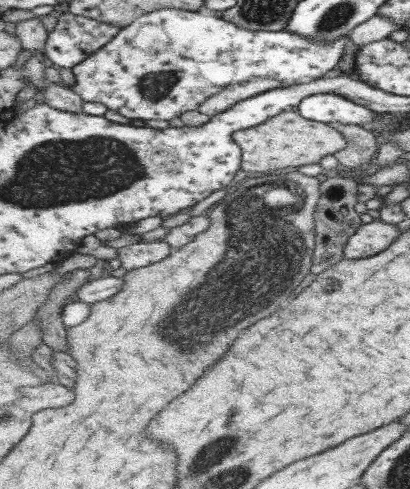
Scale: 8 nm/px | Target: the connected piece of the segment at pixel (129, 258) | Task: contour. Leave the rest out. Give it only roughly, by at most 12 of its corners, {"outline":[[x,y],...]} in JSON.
{"outline":[[166,237],[118,248],[127,271],[148,267],[173,251]]}

